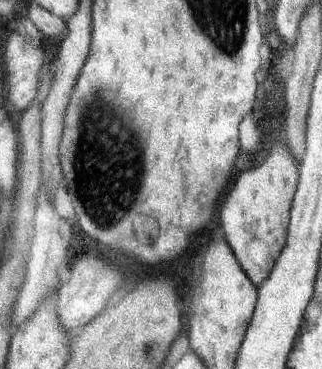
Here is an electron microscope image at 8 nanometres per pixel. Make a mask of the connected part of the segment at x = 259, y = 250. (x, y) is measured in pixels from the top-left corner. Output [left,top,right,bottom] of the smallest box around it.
[221,142,299,288]

